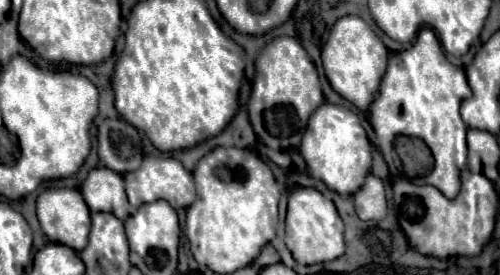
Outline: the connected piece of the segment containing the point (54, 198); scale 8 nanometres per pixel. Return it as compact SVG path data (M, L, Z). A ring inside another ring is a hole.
M47 189L37 199L37 217L49 241L75 251L87 245L89 209L77 189Z

